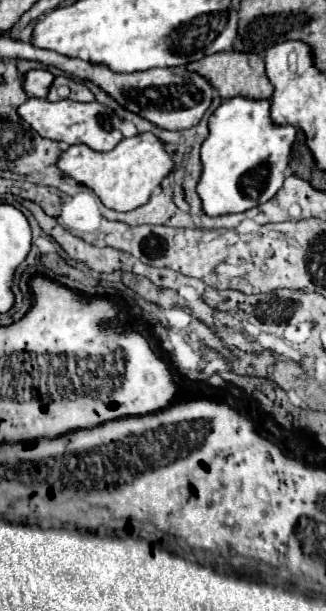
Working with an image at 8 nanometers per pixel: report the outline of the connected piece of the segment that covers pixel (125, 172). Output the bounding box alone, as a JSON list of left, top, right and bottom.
[58,133,174,211]

